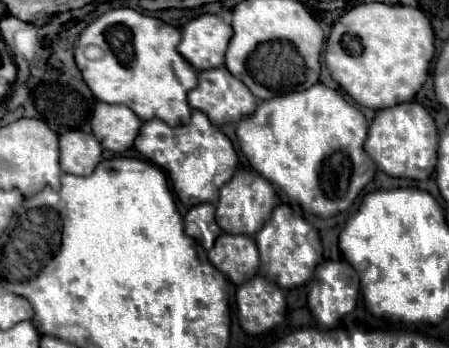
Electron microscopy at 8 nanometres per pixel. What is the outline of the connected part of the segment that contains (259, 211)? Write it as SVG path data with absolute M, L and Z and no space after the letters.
M239 169L233 179L223 185L221 195L219 195L219 203L217 203L217 225L225 231L225 233L241 233L241 235L255 235L271 217L273 207L277 205L277 195L273 185L265 179L259 177L259 173L249 171L249 169Z

